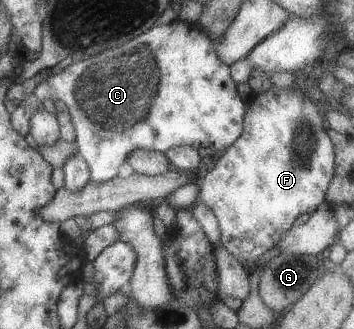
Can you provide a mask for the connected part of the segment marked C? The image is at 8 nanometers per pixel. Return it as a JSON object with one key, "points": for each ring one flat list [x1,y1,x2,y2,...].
{"points":[[176,19,166,25,153,25,149,30,142,32,129,42,107,49,105,52,101,52,101,54,85,57,83,60,79,60,79,62,71,61,61,72,57,72,57,74,50,72,49,78,45,78,43,82,37,84,32,93,38,101,53,98,53,101,61,100,61,102,65,104,75,134,74,143,86,160,89,170,89,181,95,182,95,184,101,184,101,182,105,182,105,180,117,177,117,168,119,168,120,163,125,162,125,158,127,158,133,150,143,149,164,153,166,150,169,150,169,148,175,146,191,146,191,148,195,148,195,150,198,148,211,148,212,150,223,148,223,150,225,150,234,140,237,140,237,138,241,136,241,132,243,132,245,104,239,97,235,88,236,86,236,82,233,82,233,79,231,79,229,67,217,56,213,48,212,39,204,32,201,32,196,25]]}

